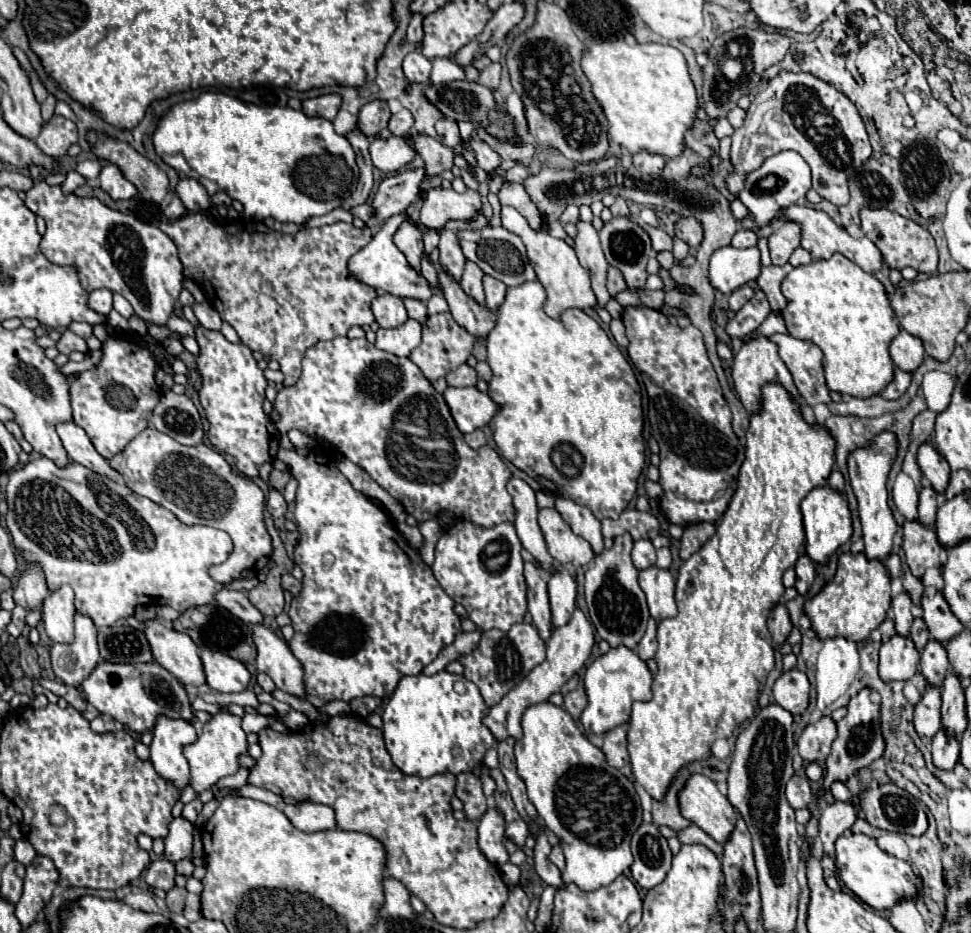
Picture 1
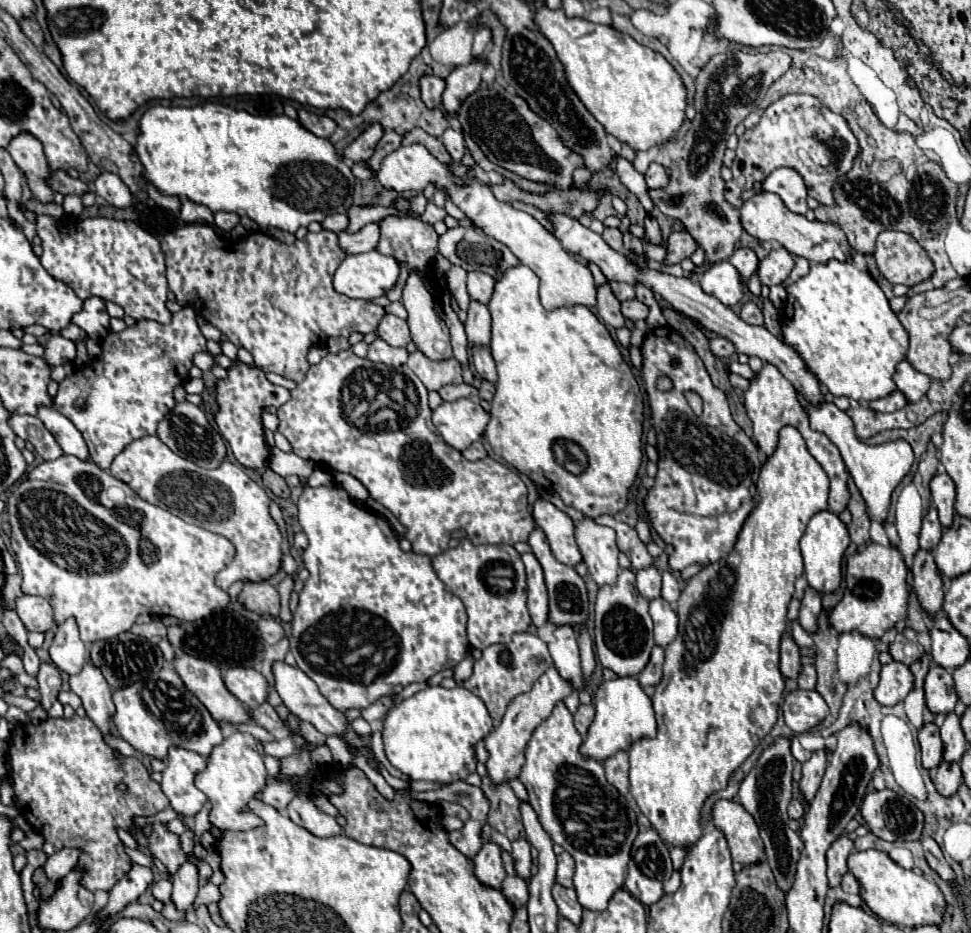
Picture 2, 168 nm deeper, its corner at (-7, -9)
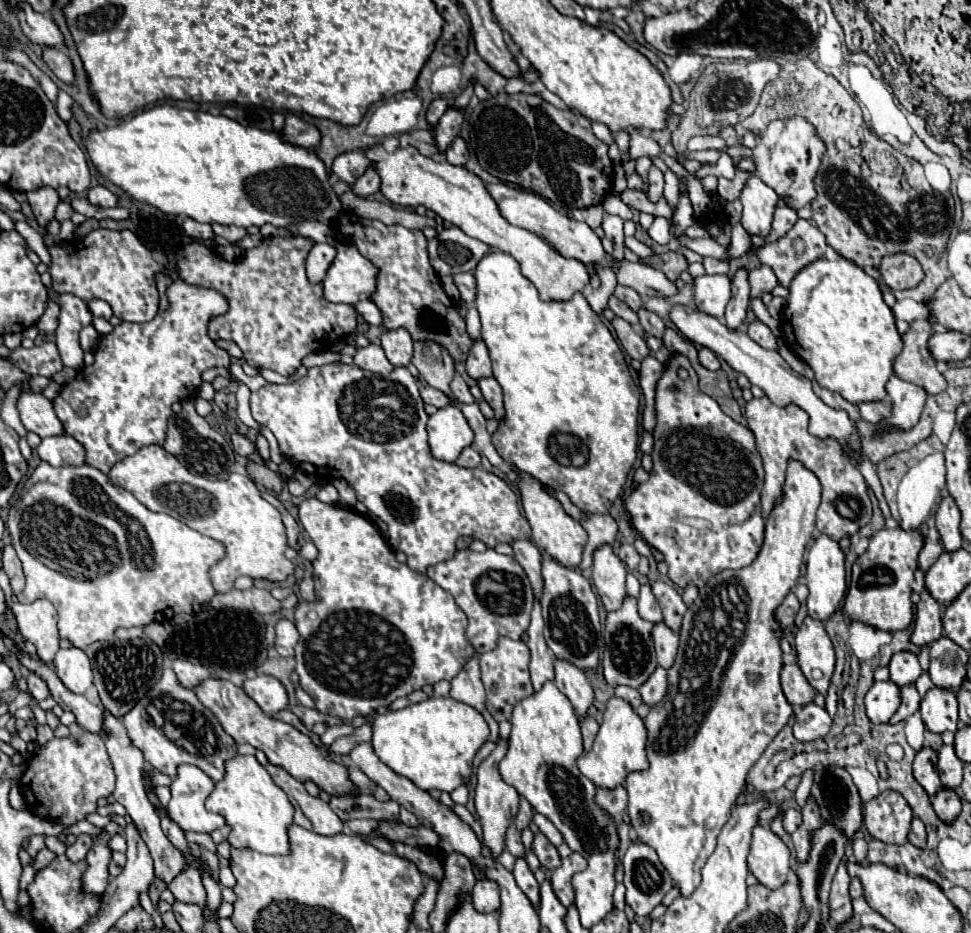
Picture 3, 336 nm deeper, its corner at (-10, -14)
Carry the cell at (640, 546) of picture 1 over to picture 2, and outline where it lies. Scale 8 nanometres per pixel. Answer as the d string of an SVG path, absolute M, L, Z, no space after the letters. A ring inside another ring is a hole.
M652 565L650 569L642 569L636 573L636 587L638 587L638 593L646 599L646 601L652 601L652 599L658 599L660 597L660 573L658 569Z

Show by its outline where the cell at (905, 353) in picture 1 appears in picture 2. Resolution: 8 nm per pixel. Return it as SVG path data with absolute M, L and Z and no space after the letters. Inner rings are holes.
M904 359L896 365L894 383L896 383L896 389L906 397L908 403L918 403L930 387L930 377L914 371L914 367L910 367L910 363L906 363Z

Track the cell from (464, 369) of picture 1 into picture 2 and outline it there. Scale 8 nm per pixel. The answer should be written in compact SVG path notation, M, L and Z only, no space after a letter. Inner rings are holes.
M460 383L460 385L446 385L438 391L438 395L444 399L444 401L454 401L454 399L462 399L462 397L472 397L476 399L478 397L478 391L472 387L472 385L466 385L466 383Z

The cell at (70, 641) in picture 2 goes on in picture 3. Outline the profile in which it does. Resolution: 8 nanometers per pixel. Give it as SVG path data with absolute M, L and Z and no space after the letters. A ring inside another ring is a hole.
M59 648L55 656L55 668L61 682L75 694L85 694L93 682L91 662L81 648Z

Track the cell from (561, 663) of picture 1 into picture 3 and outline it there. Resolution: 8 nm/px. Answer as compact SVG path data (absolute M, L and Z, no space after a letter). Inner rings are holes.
M499 740L497 742L497 748L479 764L477 768L477 788L475 788L475 806L477 806L477 814L479 814L479 820L481 820L481 826L483 826L483 840L485 844L491 848L493 856L497 856L503 848L505 848L505 828L509 826L509 822L515 818L517 814L517 808L519 808L519 792L505 784L501 780L501 774L499 774L499 762L503 760L505 756L505 748L509 746L509 740Z

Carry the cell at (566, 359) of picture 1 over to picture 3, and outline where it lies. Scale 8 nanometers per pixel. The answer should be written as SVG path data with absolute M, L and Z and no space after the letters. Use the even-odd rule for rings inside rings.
M491 252L487 254L477 270L475 270L475 278L477 278L477 302L475 302L475 308L479 310L479 316L481 316L481 338L485 340L487 348L489 348L489 356L491 356L491 362L493 362L493 376L497 378L497 382L501 384L503 388L503 404L505 404L505 416L501 418L499 422L499 428L497 432L491 436L493 440L493 446L497 448L499 456L513 468L517 468L519 472L523 474L529 474L533 476L535 480L539 480L545 488L549 490L563 490L571 502L581 508L583 512L587 514L609 514L613 502L619 498L625 482L627 482L627 476L637 460L637 442L639 442L639 388L635 386L631 374L629 374L629 368L627 368L627 362L625 362L625 356L623 352L619 350L615 338L611 336L609 328L601 322L601 318L591 310L591 306L587 304L585 296L583 294L575 294L569 302L543 302L537 294L537 288L521 274L521 268L517 264L517 260L513 260L509 254L505 252ZM557 434L571 434L571 436L577 436L581 438L587 448L589 448L589 458L587 458L587 464L581 466L581 468L573 468L573 466L561 466L559 462L555 462L555 458L549 454L549 440Z

